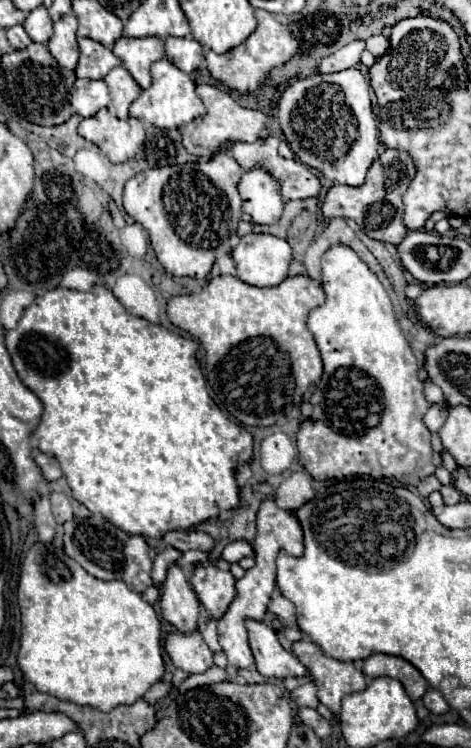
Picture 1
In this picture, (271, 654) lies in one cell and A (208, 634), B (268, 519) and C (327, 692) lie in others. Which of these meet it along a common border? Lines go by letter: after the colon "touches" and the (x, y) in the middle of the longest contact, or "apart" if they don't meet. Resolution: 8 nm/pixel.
A: apart
B: touches (247, 637)
C: touches (300, 662)

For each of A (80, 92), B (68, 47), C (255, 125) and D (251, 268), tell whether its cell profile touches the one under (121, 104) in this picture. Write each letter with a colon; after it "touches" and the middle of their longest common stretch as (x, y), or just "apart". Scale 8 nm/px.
A: touches (107, 90)
B: apart
C: apart
D: apart

